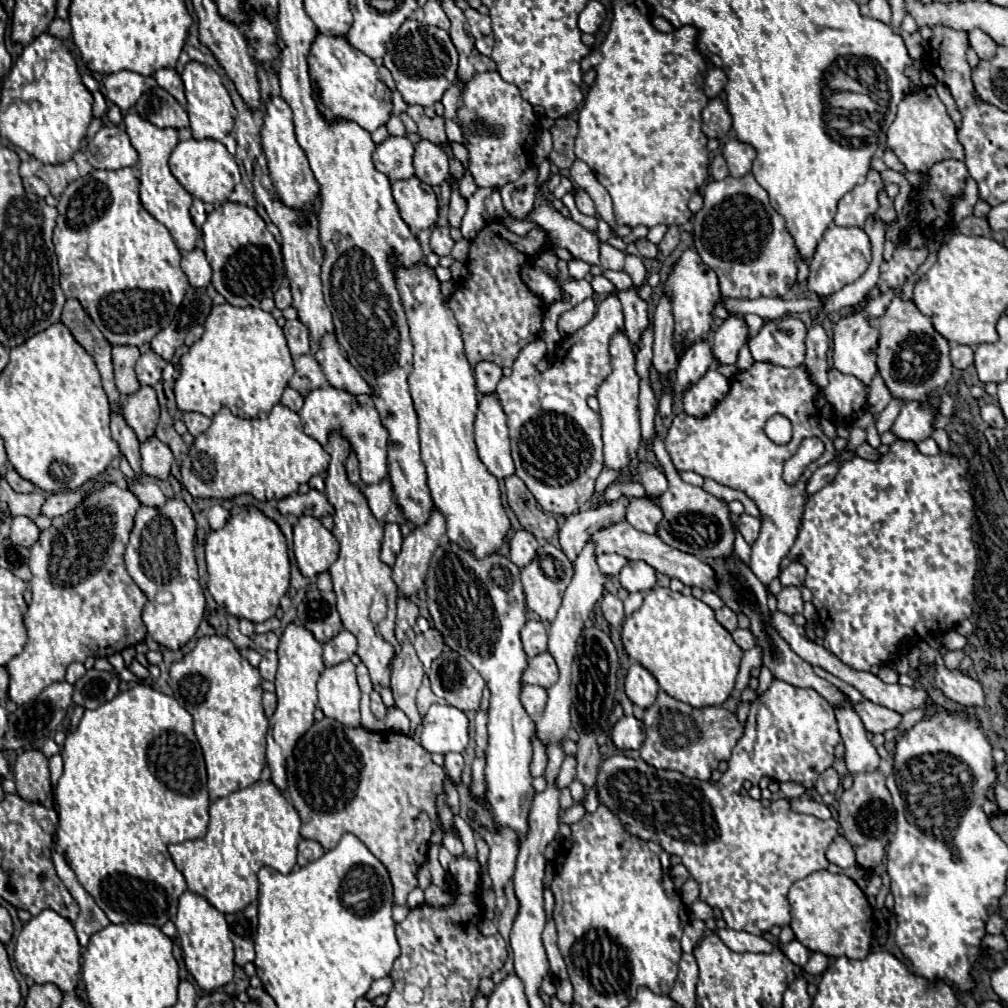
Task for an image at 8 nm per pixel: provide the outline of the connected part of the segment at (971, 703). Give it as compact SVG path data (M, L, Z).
M936 662L936 684L952 702L964 708L984 708L982 686L960 670L950 672L944 662Z

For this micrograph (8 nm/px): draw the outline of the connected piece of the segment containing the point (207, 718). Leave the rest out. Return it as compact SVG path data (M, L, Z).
M202 636L192 652L170 666L174 698L192 714L194 732L202 746L210 798L222 798L260 780L266 764L268 718L262 710L262 678L258 668L240 656L226 636Z

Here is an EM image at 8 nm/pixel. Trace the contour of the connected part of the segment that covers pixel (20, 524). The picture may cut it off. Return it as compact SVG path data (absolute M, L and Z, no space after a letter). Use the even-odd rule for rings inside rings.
M16 516L16 518L12 518L10 540L12 540L14 544L30 548L30 546L36 542L38 534L40 534L40 530L36 528L36 524L34 524L30 518L26 518L26 516Z

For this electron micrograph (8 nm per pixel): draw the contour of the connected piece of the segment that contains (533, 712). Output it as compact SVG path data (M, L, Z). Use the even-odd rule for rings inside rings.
M524 684L522 686L522 704L526 708L526 712L536 720L540 718L540 714L544 712L544 702L546 702L546 690L542 686L532 686L532 684Z

